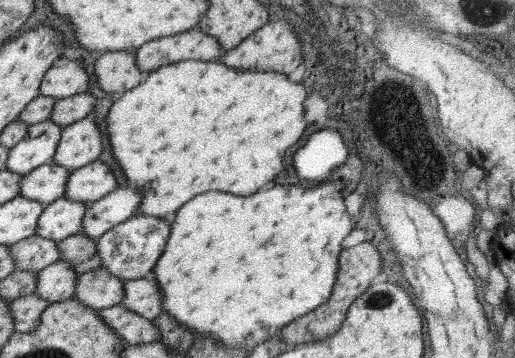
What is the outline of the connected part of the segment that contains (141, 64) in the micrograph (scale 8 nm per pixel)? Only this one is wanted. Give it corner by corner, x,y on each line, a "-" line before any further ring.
198,28
151,40
133,51
136,66
145,75
167,64
183,60
218,60
222,54
219,42

